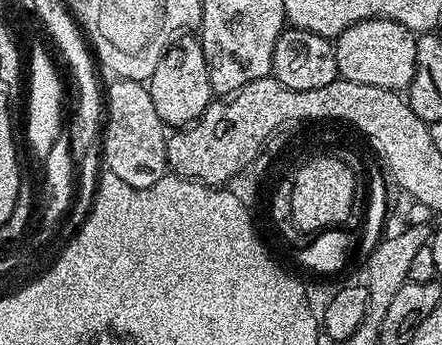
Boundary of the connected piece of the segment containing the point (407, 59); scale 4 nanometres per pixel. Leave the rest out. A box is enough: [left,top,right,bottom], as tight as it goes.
[333,18,417,92]

